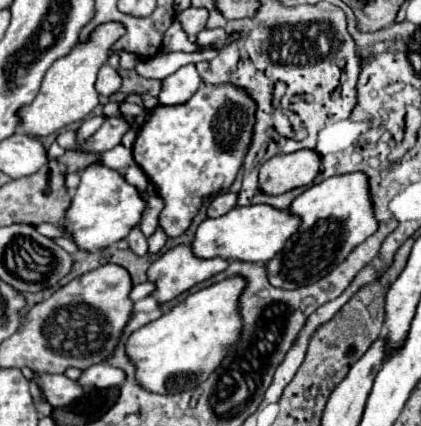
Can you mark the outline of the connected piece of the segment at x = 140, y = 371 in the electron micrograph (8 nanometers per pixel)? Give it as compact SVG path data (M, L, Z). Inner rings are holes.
M231 277L207 289L191 293L185 301L177 303L171 311L163 313L157 321L133 331L125 343L125 353L135 365L135 379L141 389L149 393L181 393L203 383L223 361L229 345L239 341L239 293L245 281Z

